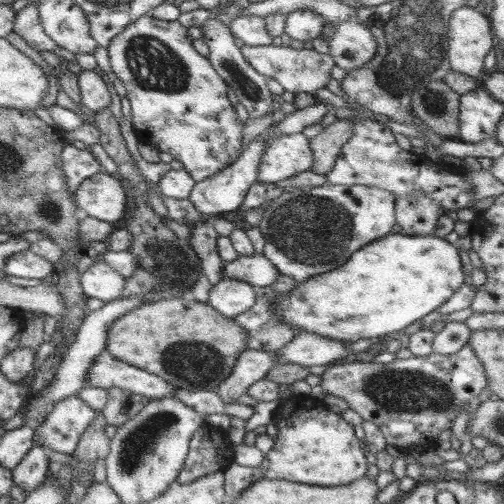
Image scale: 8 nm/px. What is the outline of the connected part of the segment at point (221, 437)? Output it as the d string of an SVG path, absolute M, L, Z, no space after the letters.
M204 422L193 434L187 458L176 480L191 484L196 479L223 471L233 463L233 445L222 427Z

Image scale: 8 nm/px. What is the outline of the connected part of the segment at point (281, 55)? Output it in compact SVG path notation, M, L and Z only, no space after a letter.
M244 45L240 48L242 55L246 61L260 74L265 77L276 79L285 90L296 94L315 94L316 90L325 88L330 82L330 71L335 66L335 61L328 54L320 54L316 50L306 50L302 48L294 50L294 48L273 45Z

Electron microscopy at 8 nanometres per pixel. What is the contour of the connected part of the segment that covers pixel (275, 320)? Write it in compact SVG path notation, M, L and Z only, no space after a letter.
M278 272L278 280L271 284L270 286L258 286L254 291L256 291L256 302L254 306L243 312L241 315L235 316L233 318L234 322L246 332L246 348L250 350L262 350L262 352L268 352L268 354L274 354L284 346L288 345L288 342L294 340L294 335L300 330L292 328L290 324L284 324L276 314L274 314L274 299L278 295L288 295L294 287L296 287L296 281L292 280L286 274Z

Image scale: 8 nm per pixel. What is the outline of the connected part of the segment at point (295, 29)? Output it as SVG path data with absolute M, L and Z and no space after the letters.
M296 10L287 15L285 30L290 38L305 43L322 34L329 21L312 10Z

